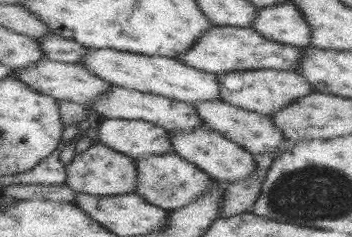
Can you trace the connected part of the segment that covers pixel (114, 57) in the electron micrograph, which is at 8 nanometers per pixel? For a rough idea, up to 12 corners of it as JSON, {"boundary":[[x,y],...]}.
{"boundary":[[91,49],[115,86],[182,102],[221,100],[220,75],[176,56]]}

